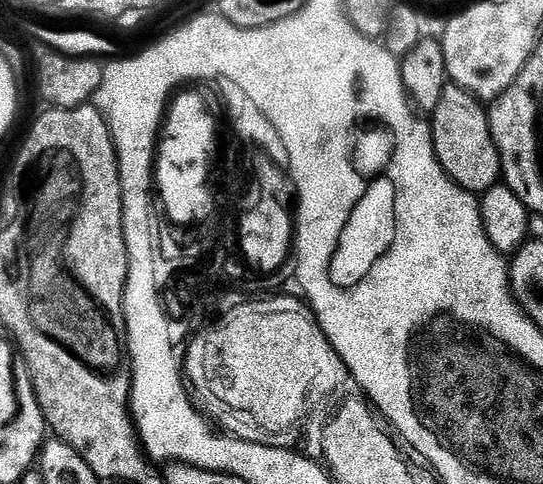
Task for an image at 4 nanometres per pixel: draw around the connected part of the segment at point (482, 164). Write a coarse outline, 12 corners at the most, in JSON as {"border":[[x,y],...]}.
{"border":[[483,111],[431,115],[435,157],[481,195],[502,165]]}

